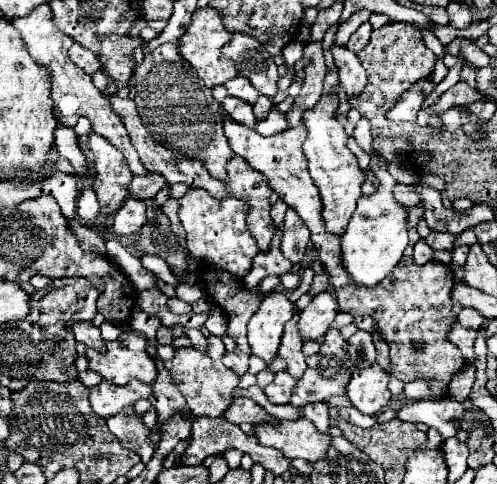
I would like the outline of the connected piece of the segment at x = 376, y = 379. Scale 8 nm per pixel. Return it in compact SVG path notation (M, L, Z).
M377 364L365 370L355 370L347 384L347 398L359 412L371 416L379 414L391 400L387 382L389 374Z

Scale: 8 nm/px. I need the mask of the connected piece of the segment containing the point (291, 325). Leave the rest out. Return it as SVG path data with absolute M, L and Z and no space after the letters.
M295 310L295 316L293 316L293 322L287 322L285 326L285 332L283 332L283 338L281 338L281 344L279 344L279 352L277 356L283 358L287 362L287 372L293 376L293 378L301 378L303 372L305 372L305 356L301 352L301 346L303 346L303 340L299 338L297 334L297 314L299 310Z

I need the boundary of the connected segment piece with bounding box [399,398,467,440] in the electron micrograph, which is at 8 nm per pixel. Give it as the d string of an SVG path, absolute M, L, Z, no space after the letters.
M449 398L441 400L419 400L399 410L399 418L407 422L423 422L429 428L435 428L443 440L455 436L455 426L451 426L451 420L461 420L465 414L465 406L459 402L453 402Z

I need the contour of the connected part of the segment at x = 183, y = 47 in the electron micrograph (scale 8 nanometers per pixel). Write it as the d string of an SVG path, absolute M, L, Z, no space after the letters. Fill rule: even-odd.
M199 8L193 14L193 24L187 28L187 32L179 38L179 54L185 62L189 62L189 66L193 66L199 74L199 78L205 82L205 86L213 88L213 86L221 86L225 84L229 78L237 76L237 68L231 60L223 58L221 48L225 42L229 42L231 32L223 26L221 22L221 12L215 8Z

